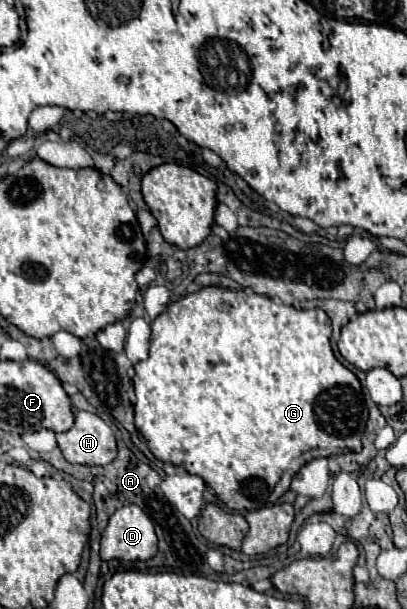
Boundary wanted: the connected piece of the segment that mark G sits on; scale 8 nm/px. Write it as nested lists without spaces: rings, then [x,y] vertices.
[[[202,287],[196,293],[184,295],[176,301],[172,301],[164,313],[160,313],[152,323],[152,341],[150,341],[150,355],[146,361],[140,361],[134,365],[134,391],[136,391],[136,403],[134,403],[134,423],[138,431],[144,435],[148,449],[152,455],[160,461],[168,461],[172,465],[184,467],[188,473],[196,473],[202,477],[216,493],[216,497],[234,511],[252,511],[262,509],[266,505],[276,503],[290,487],[292,477],[300,471],[304,463],[308,463],[314,457],[330,457],[338,453],[358,453],[362,449],[360,437],[366,427],[368,409],[364,403],[362,387],[358,377],[346,369],[332,353],[330,347],[330,319],[324,311],[312,309],[294,309],[284,303],[278,303],[266,295],[258,295],[254,291],[236,291],[226,287]]]

